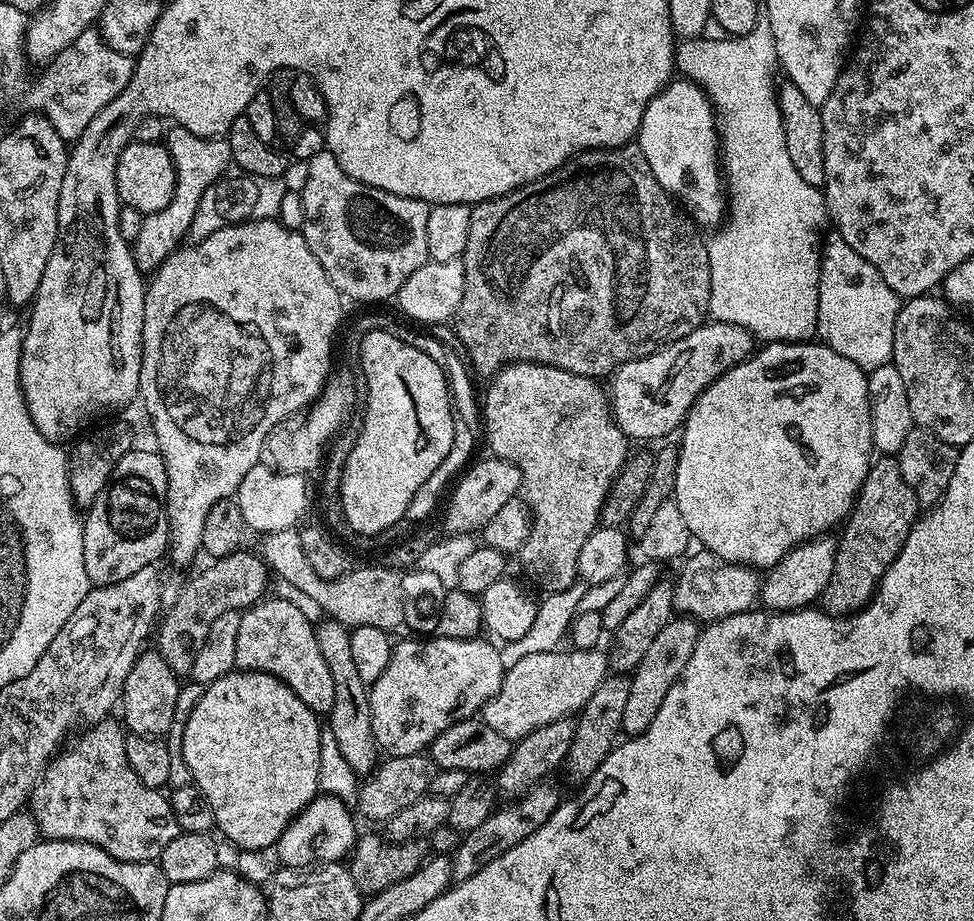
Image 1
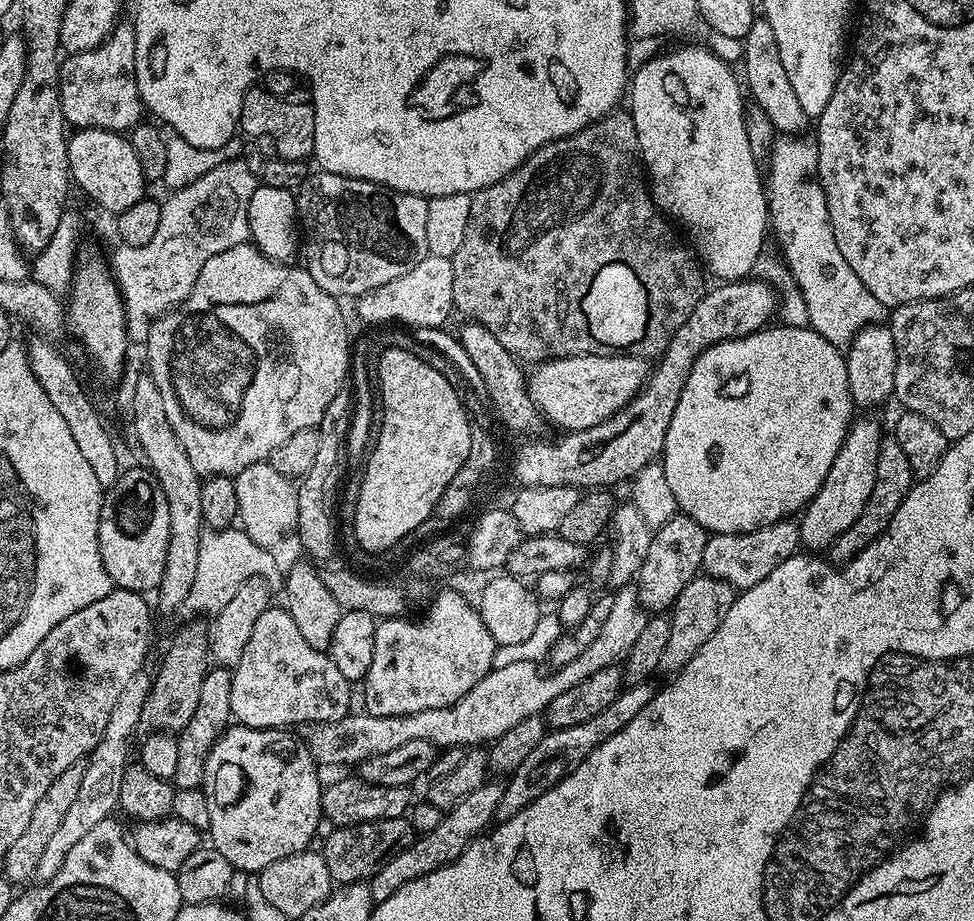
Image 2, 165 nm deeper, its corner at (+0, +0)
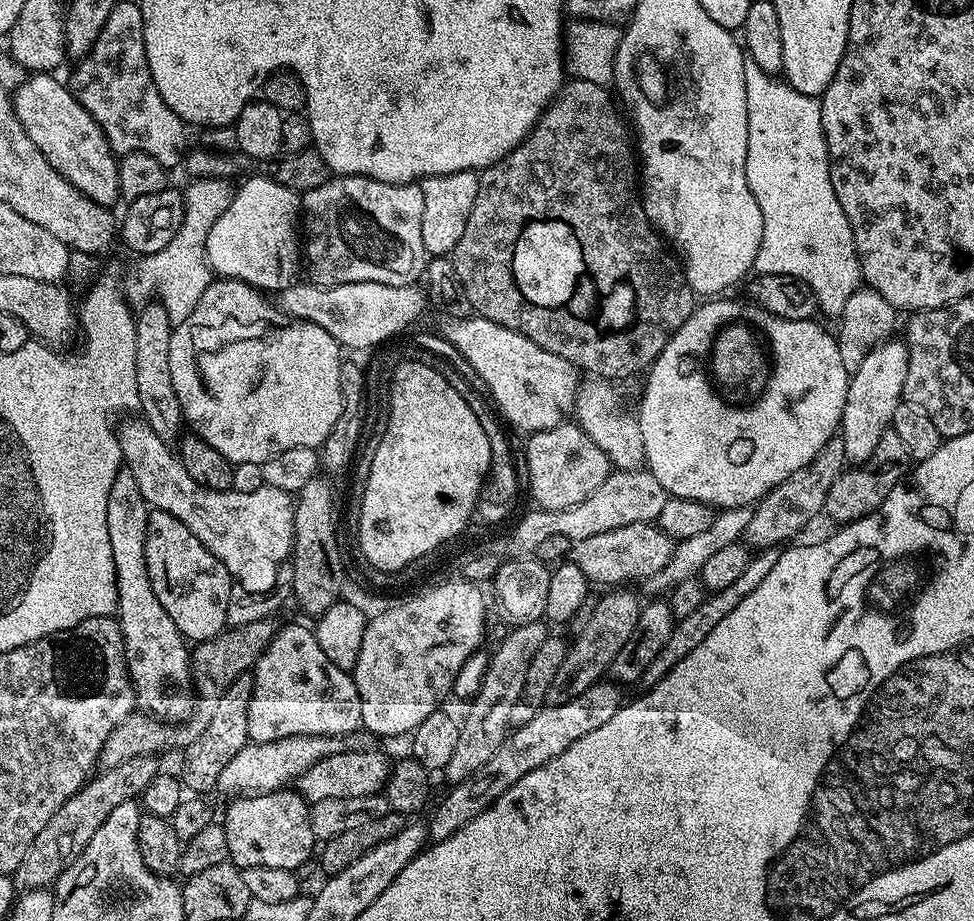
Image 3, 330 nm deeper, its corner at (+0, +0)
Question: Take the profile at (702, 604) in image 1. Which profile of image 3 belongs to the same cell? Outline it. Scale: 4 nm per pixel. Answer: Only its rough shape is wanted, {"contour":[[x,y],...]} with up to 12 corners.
{"contour":[[834,438],[755,505],[743,539],[784,546],[816,515],[845,467]]}

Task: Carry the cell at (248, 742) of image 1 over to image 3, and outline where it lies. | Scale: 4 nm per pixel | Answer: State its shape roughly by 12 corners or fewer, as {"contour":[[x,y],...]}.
{"contour":[[299,792],[241,796],[222,817],[237,868],[300,870],[317,839]]}

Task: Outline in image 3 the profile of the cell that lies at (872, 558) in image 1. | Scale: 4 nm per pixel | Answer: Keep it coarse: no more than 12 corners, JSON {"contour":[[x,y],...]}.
{"contour":[[884,432],[866,463],[845,467],[823,515],[843,526],[876,512],[910,461]]}

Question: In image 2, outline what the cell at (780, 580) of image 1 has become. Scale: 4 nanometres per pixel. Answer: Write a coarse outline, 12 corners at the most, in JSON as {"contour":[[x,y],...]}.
{"contour":[[853,419],[826,482],[803,509],[800,542],[827,550],[874,490],[880,424]]}

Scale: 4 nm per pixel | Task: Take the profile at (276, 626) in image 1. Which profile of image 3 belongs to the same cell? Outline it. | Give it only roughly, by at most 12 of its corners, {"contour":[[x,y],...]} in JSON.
{"contour":[[300,624],[252,672],[248,739],[350,736],[356,681]]}

